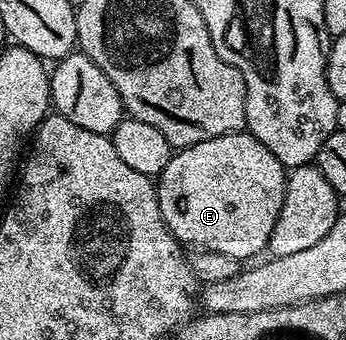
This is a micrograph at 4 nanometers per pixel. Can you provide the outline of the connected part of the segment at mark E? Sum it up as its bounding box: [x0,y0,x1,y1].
[157,131,287,262]

